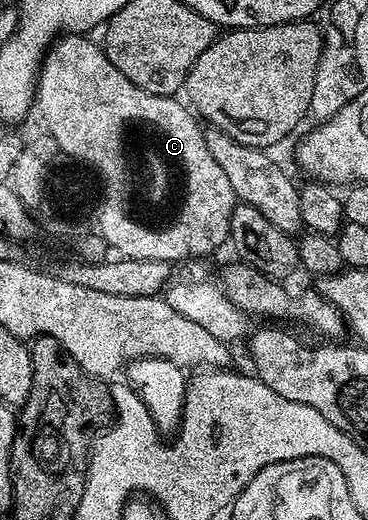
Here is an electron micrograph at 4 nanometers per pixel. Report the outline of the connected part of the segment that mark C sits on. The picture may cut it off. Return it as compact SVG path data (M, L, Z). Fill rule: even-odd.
M63 35L48 49L43 64L39 66L37 113L39 109L39 117L42 121L51 122L51 128L55 130L55 135L59 137L59 141L62 141L62 145L79 157L89 157L89 161L95 163L101 169L103 177L107 179L105 195L102 197L103 203L101 203L99 215L97 215L99 227L95 230L96 238L117 251L118 256L135 262L181 261L180 263L183 263L188 259L205 258L203 256L206 253L213 252L223 240L225 242L228 240L231 232L231 216L235 210L237 198L233 187L229 187L229 179L225 175L225 171L221 171L221 163L217 163L217 159L213 159L213 155L209 155L207 138L204 130L202 128L199 130L198 123L200 124L200 122L197 120L196 114L186 104L183 106L179 102L178 96L153 95L149 91L134 85L125 75L121 75L121 71L117 71L117 67L113 67L113 63L108 59L107 54L96 42L94 45L90 41L91 39L87 35Z

